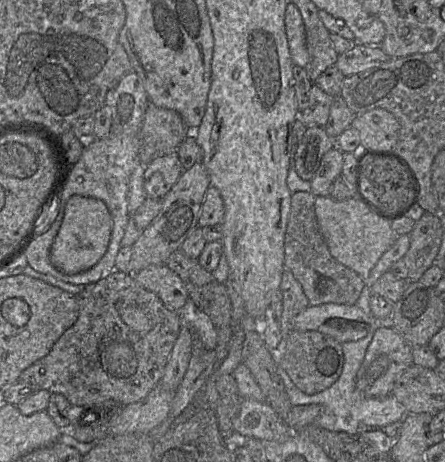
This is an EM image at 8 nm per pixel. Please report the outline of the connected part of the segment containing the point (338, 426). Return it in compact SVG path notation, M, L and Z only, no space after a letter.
M365 285L357 302L355 303L355 305L357 305L364 313L371 315L369 318L368 334L360 340L344 342L341 344L343 350L342 372L339 378L330 387L316 394L305 394L294 385L280 364L278 364L276 368L276 372L284 384L285 391L292 406L308 404L319 405L320 414L317 416L314 423L329 431L359 435L360 433L368 431L372 428L381 427L400 421L406 414L408 414L404 406L392 395L370 398L366 397L356 387L356 374L364 360L368 345L370 344L375 331L385 324L385 321L379 321L379 319L371 314L369 304L371 295L370 286Z

